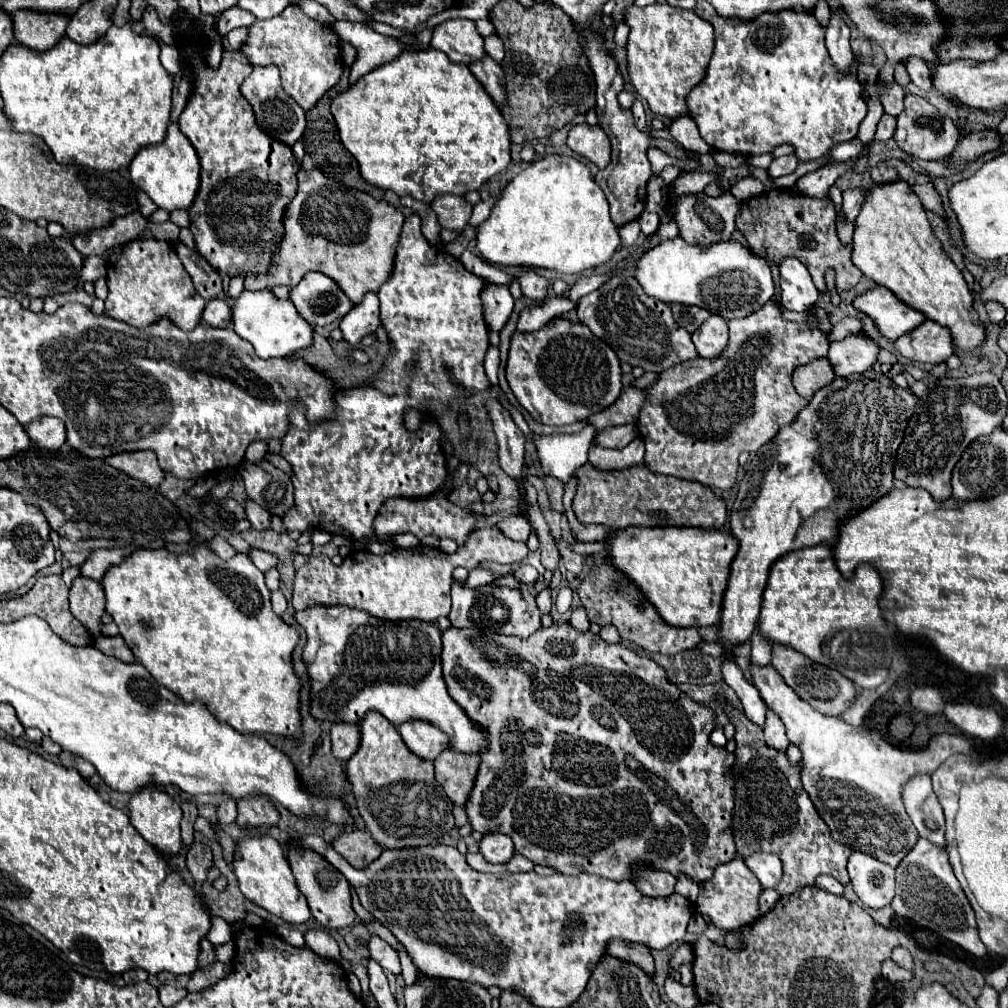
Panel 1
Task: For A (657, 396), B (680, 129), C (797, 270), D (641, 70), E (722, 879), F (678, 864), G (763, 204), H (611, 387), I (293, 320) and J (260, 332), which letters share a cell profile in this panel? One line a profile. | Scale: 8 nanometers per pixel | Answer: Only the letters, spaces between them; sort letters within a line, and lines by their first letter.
A
B
C
D
E
F
G
H
I J

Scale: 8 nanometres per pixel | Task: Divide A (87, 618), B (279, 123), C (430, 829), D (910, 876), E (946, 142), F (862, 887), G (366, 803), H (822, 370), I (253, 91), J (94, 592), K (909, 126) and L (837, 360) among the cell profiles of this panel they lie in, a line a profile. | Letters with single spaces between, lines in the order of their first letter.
A J
B I
C G
D
E K
F
H
L

